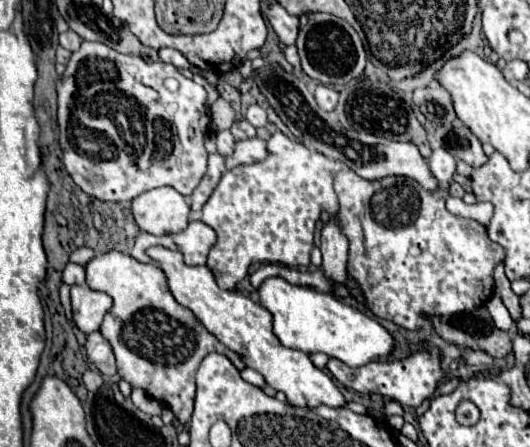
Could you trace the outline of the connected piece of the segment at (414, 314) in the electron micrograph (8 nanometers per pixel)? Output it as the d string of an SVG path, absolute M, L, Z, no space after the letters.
M343 169L335 175L335 193L339 197L341 225L349 237L349 243L351 243L349 245L349 275L361 285L365 297L367 297L367 303L377 317L389 319L389 321L405 327L405 329L419 329L427 323L421 317L423 313L427 313L427 315L455 315L455 313L463 313L463 311L475 311L489 301L489 297L493 295L493 269L497 267L497 263L501 263L505 259L505 251L499 243L495 243L487 237L485 225L481 225L475 219L455 217L445 209L447 195L445 195L443 187L437 187L435 191L425 191L417 181L413 181L409 177L385 177L381 181L367 181L363 177L359 177L357 173L351 173L351 169Z

